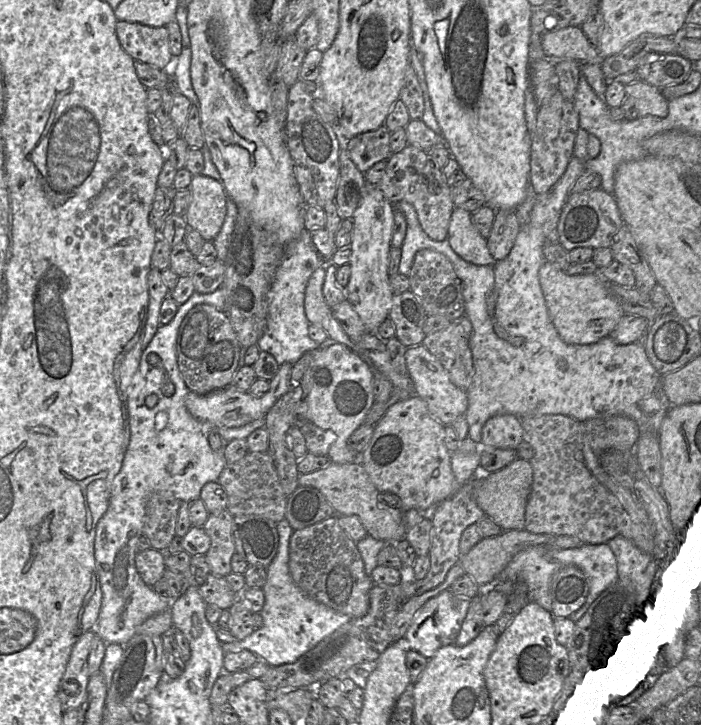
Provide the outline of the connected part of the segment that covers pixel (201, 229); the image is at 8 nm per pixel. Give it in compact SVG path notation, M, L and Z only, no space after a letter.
M204 175L193 176L188 188L192 201L185 220L205 241L212 241L219 233L226 216L227 194L219 181Z

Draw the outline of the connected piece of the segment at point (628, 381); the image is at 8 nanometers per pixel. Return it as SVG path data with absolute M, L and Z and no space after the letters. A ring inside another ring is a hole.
M574 156L563 177L546 193L537 195L529 222L523 224L508 256L496 261L494 266L476 265L461 258L451 248L447 239L435 241L422 229L414 207L406 201L393 203L395 209L401 211L407 221L407 231L401 245L401 259L398 271L408 275L415 254L422 249L431 249L445 255L453 264L458 278L461 280L462 295L465 301L465 316L472 323L472 334L469 346L474 364L472 384L467 391L468 408L466 419L468 436L460 441L455 452L472 454L482 452L481 435L485 422L498 414L512 414L522 419L536 415L564 415L577 421L593 418L623 416L634 420L640 434L642 432L658 432L665 418L672 409L672 388L656 369L646 354L642 343L628 345L617 344L610 336L589 345L570 345L559 336L550 320L546 302L539 280L539 271L545 263L543 248L551 231L557 229L563 207L572 194L577 179L586 170L585 162ZM494 289L495 307L493 311L487 307L487 294Z

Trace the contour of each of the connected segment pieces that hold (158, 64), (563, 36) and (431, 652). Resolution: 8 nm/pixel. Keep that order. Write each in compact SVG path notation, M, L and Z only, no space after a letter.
M117 20L116 34L123 50L134 61L149 64L160 70L168 70L173 64L165 26L152 27Z
M571 26L558 30L551 30L542 36L542 49L550 60L573 59L579 63L591 63L601 65L603 57L598 48L592 45L581 27Z
M450 589L429 599L418 610L405 634L407 649L415 650L425 658L431 659L441 647L454 644L467 615L469 604L470 599L456 596Z

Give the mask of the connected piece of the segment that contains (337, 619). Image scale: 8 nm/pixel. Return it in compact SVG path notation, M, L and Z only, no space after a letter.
M286 518L277 523L279 546L277 554L267 567L262 590L264 606L260 612L263 625L243 640L222 643L224 654L248 650L261 656L270 666L294 663L318 642L351 620L351 617L307 597L293 582L289 571L289 543L293 533Z

